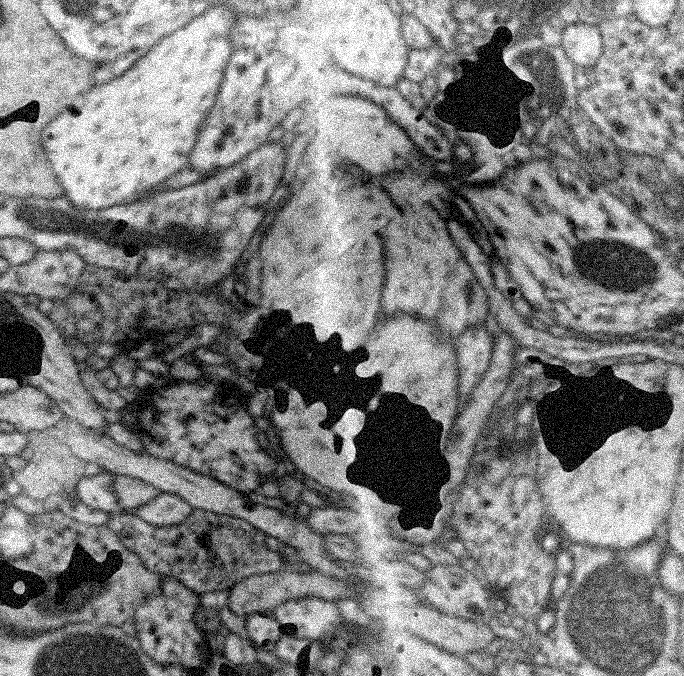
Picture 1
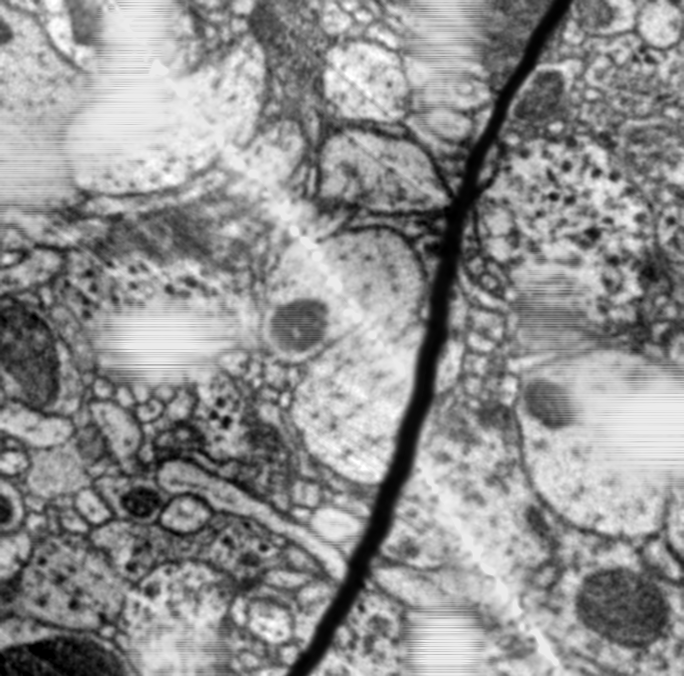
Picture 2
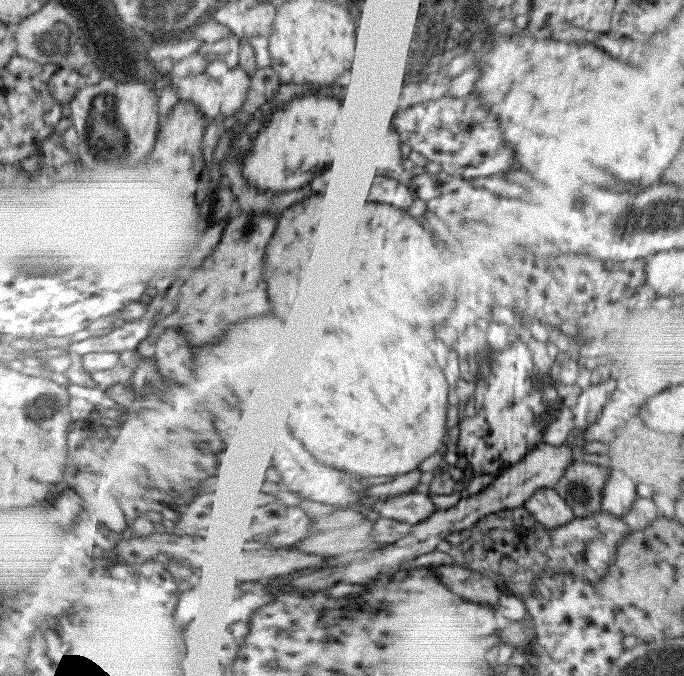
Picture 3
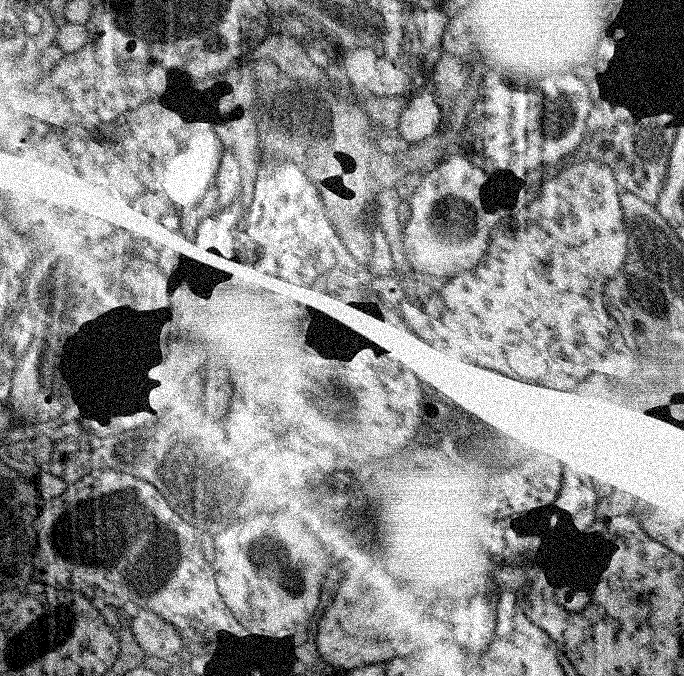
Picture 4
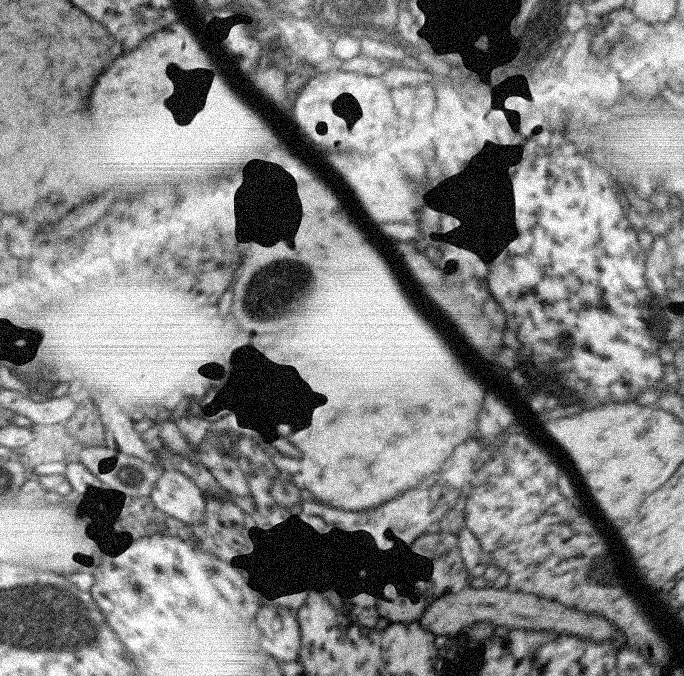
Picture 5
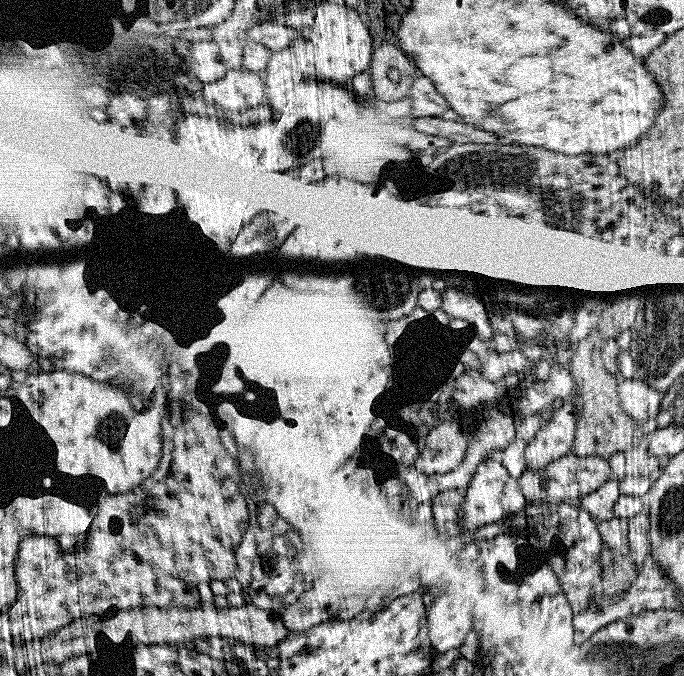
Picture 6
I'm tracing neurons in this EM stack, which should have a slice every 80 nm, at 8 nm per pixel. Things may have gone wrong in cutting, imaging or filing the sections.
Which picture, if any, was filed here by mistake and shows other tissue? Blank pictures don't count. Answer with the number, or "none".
4

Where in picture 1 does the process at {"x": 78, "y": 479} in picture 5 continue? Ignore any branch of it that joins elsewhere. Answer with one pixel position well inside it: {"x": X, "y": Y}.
{"x": 97, "y": 492}

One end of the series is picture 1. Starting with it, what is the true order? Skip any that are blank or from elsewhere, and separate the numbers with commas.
1, 3, 2, 5, 6

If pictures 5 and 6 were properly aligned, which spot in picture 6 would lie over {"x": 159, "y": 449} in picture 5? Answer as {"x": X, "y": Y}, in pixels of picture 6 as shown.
{"x": 511, "y": 438}

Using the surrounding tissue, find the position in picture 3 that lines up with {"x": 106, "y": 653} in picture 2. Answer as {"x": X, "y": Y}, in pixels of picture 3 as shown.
{"x": 640, "y": 661}

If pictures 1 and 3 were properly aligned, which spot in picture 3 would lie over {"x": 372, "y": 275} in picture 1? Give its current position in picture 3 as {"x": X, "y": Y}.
{"x": 278, "y": 272}

